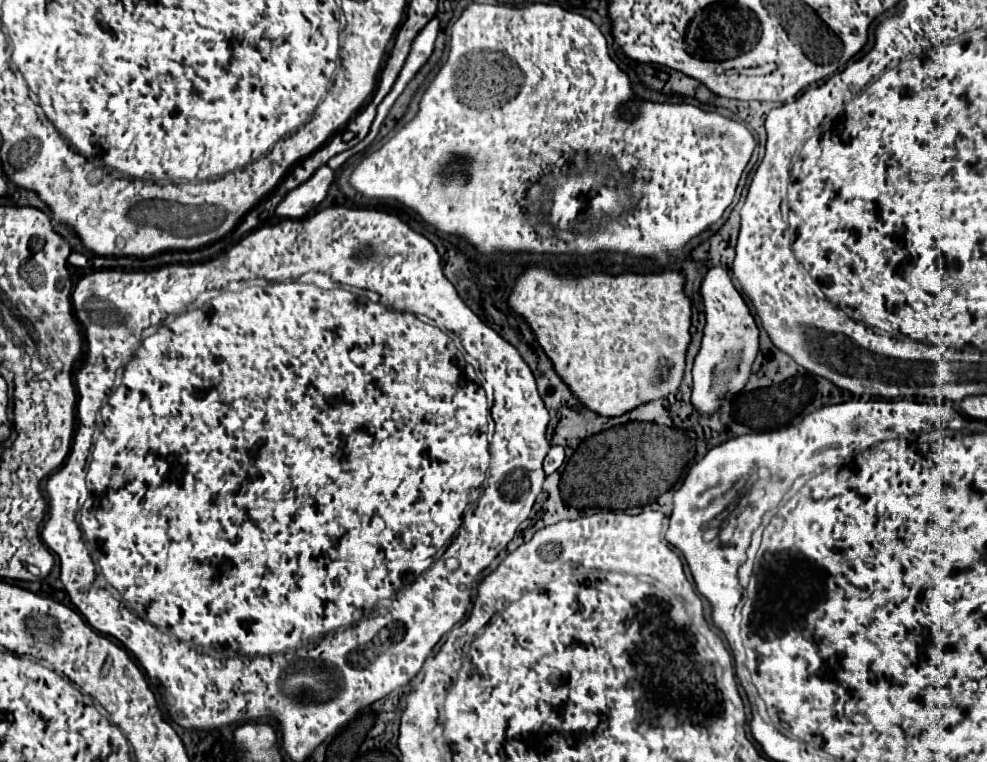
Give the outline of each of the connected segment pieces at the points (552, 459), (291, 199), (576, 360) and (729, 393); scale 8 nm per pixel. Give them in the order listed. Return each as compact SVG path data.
M554 445L554 447L550 449L550 453L546 455L546 459L544 459L544 471L546 471L546 475L554 473L554 471L564 463L564 459L566 459L566 455L564 455L564 447Z
M296 187L286 193L286 197L278 203L276 215L278 217L290 217L298 219L308 215L320 201L326 197L328 187Z
M530 267L518 279L510 307L526 317L538 343L552 359L556 373L578 395L584 407L604 415L622 415L646 401L662 399L674 393L684 375L686 347L690 343L690 299L682 291L684 277L668 271L660 275L618 275L592 273L580 279L556 277L548 269Z
M714 267L706 273L700 289L706 313L706 327L702 347L696 355L692 375L692 405L700 413L714 413L721 407L723 399L731 399L744 389L750 377L750 365L758 353L758 327L750 315L738 289L732 285L730 275L722 267Z

